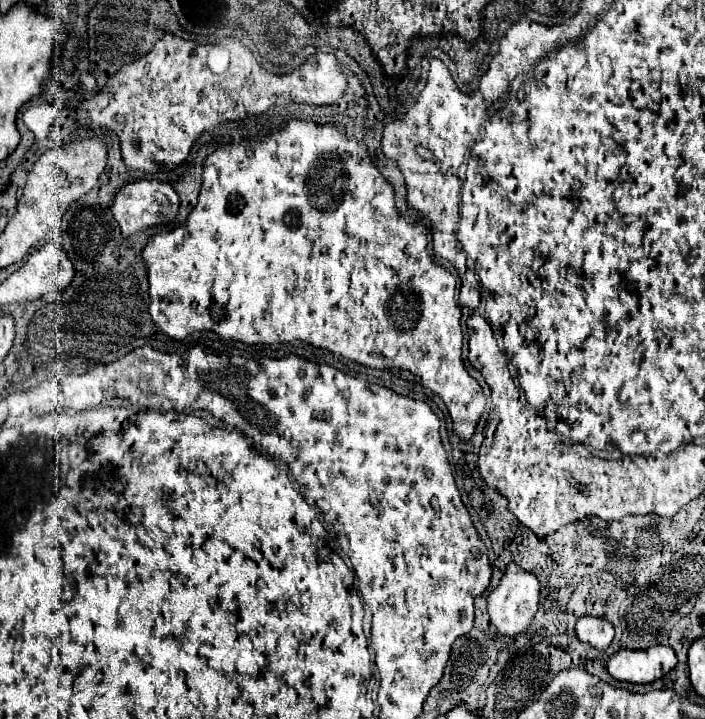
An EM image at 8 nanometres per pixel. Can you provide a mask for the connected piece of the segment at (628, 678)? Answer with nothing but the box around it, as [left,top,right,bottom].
[607,646,677,684]

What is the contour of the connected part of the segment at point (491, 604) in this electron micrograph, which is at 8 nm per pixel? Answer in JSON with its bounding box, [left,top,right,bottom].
[487,562,541,636]

